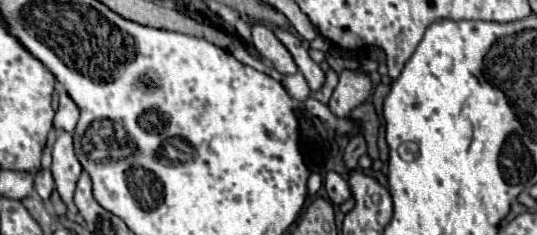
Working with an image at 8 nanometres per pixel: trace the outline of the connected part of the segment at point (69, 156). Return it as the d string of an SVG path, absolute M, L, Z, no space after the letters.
M62 131L54 143L52 149L52 175L54 175L54 183L56 189L60 193L60 197L64 199L64 203L68 205L68 219L76 217L76 207L72 203L72 193L76 187L76 181L82 173L82 165L76 159L74 153L74 145L72 145L72 133Z

